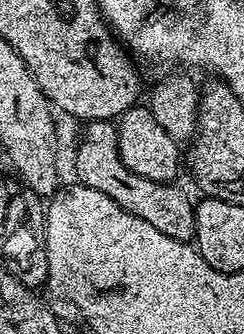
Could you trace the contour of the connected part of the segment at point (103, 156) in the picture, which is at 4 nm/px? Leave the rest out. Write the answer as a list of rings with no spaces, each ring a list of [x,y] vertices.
[[[90,122],[88,126],[84,128],[83,134],[79,139],[79,146],[76,148],[75,152],[76,162],[79,164],[80,170],[79,179],[85,186],[91,189],[99,189],[99,193],[107,193],[107,197],[111,197],[115,201],[115,205],[127,209],[127,213],[131,213],[135,217],[143,217],[143,221],[147,221],[147,225],[155,225],[155,229],[159,229],[159,233],[167,233],[167,237],[171,237],[175,241],[187,243],[194,238],[194,200],[189,200],[188,197],[177,188],[177,185],[156,183],[155,181],[144,179],[135,173],[131,173],[131,169],[127,169],[127,165],[123,165],[123,161],[119,157],[119,149],[117,148],[117,128],[112,122]]]

